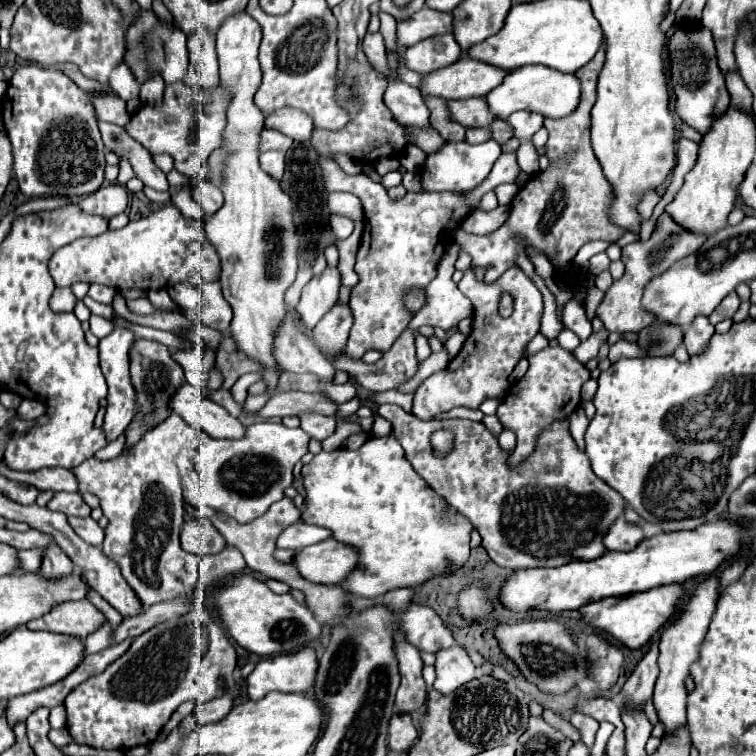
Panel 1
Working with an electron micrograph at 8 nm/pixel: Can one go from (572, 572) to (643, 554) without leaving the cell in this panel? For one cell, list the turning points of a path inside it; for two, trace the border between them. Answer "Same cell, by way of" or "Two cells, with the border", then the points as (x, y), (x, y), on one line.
Same cell, by way of (584, 577)

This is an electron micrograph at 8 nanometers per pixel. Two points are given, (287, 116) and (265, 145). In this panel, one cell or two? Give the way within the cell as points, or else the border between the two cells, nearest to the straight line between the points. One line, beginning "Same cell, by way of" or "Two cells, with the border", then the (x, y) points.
Two cells, with the border (265, 126), (284, 132), (284, 135), (289, 135), (293, 140)

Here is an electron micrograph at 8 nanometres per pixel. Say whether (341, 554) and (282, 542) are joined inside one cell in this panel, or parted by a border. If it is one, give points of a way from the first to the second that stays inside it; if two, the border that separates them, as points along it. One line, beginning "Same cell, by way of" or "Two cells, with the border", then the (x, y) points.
Two cells, with the border (298, 552), (300, 552), (300, 549), (304, 549), (304, 547), (309, 547), (331, 538)

